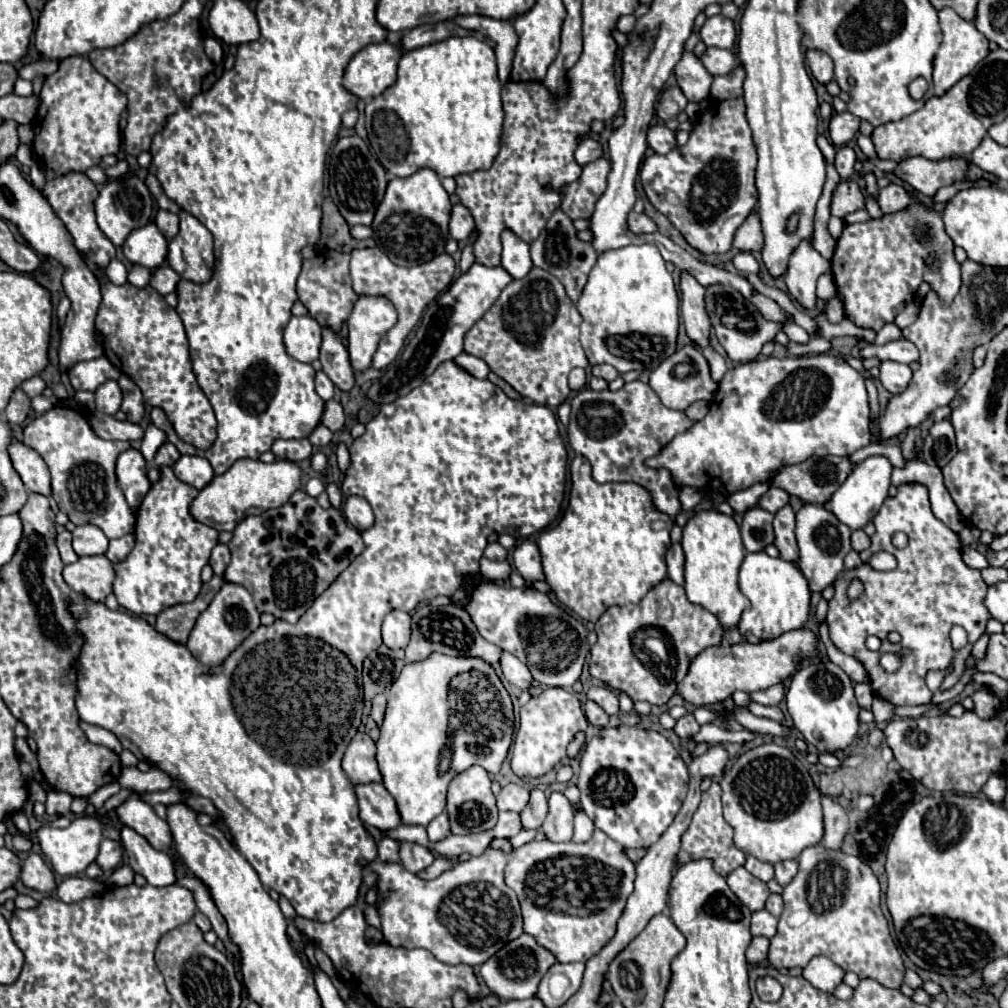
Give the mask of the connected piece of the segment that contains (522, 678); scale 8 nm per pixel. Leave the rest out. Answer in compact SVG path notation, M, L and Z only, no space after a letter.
M501 651L501 661L499 661L499 663L501 663L503 675L505 675L505 679L507 679L509 683L517 685L517 687L523 689L523 691L531 685L533 677L531 677L527 665L523 665L515 655L511 655L511 653L507 653L507 651Z

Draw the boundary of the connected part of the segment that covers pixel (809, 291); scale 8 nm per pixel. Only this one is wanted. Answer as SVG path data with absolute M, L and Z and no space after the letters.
M801 241L801 245L793 251L793 255L789 259L789 269L785 273L785 283L787 283L789 295L803 309L815 309L817 279L819 279L819 275L823 275L829 269L831 269L829 263L821 259L821 255L813 249L813 245L807 241Z

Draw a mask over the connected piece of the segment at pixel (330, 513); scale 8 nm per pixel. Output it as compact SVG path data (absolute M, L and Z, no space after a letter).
M301 489L295 491L283 507L269 509L257 517L245 517L235 527L229 549L231 563L223 579L243 585L253 595L261 613L297 623L365 545L361 533L347 525L339 509L321 509L317 499Z

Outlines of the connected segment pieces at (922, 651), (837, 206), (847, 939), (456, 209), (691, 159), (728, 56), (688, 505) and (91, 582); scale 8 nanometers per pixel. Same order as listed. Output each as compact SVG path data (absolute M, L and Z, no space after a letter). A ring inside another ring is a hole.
M901 483L895 497L887 497L883 507L873 519L875 535L871 537L871 547L861 553L863 565L855 569L845 569L835 581L835 595L829 601L827 625L833 645L855 657L869 675L869 685L873 695L893 703L893 705L921 705L929 703L933 693L925 685L925 673L929 669L949 669L951 673L941 683L941 691L951 689L963 669L965 659L971 655L973 643L985 633L989 621L989 611L983 605L987 593L987 583L981 577L979 569L965 565L961 559L961 541L945 523L941 523L929 505L927 489L919 483ZM903 531L909 537L907 547L897 549L891 543L891 537ZM877 551L889 551L897 559L897 569L879 573L867 565L867 559ZM853 577L859 577L865 583L865 591L859 599L851 601L845 595L845 589ZM953 625L961 625L967 631L967 645L963 649L953 649L949 631ZM889 631L901 635L899 649L909 649L911 653L901 657L901 667L897 673L885 673L879 667L879 657L885 651L895 651L893 643L885 641ZM877 635L883 645L879 651L869 651L865 639Z
M841 181L831 199L831 215L843 219L847 213L857 211L863 205L863 193L855 181Z
M821 845L807 847L799 855L799 873L783 889L785 909L779 917L777 935L771 939L769 957L767 957L769 963L775 969L781 969L781 967L791 969L791 967L805 967L811 961L811 957L825 955L843 971L853 971L861 979L873 979L873 981L879 981L883 987L899 989L899 985L903 983L905 967L889 935L887 919L879 909L879 897L881 897L879 881L865 861L859 861L859 857L847 855L843 851L825 849Z
M453 205L451 221L449 221L451 237L455 241L465 241L473 229L475 229L475 219L471 217L471 211L463 205Z
M737 97L719 101L719 107L707 109L695 123L689 141L683 147L675 147L665 155L653 153L651 157L647 157L641 165L641 183L653 207L661 211L681 231L691 247L705 255L727 253L731 249L735 231L757 205L755 165L757 155L751 139L751 129L745 119L745 103L741 97Z
M707 47L705 53L701 55L701 63L703 63L703 67L705 67L711 75L725 75L725 73L729 73L735 65L739 65L739 61L735 59L735 55L733 55L731 51L717 49L717 47Z
M681 487L681 495L679 495L679 501L683 505L683 511L689 511L693 509L697 503L701 503L703 495L697 491L697 489L691 489L691 487Z
M105 555L79 557L63 569L63 579L75 593L93 603L103 603L111 593L111 583L115 579L113 563Z

